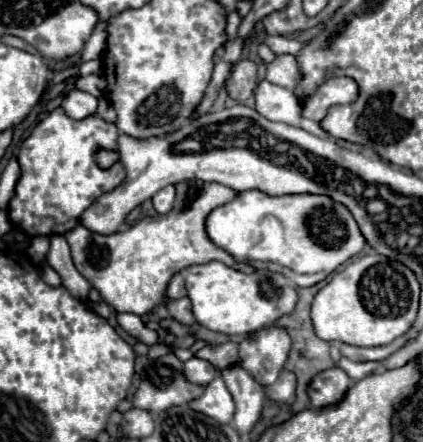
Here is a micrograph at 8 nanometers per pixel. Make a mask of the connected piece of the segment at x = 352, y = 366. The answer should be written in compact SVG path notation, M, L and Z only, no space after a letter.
M342 357L342 359L340 359L340 367L342 367L342 369L348 373L348 377L350 377L350 379L358 381L358 379L366 377L366 375L368 375L368 373L372 373L372 371L380 371L380 369L382 369L382 361L354 363L354 361L350 361L350 359Z

